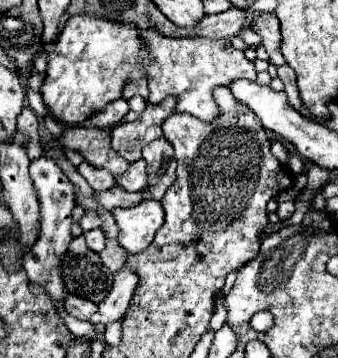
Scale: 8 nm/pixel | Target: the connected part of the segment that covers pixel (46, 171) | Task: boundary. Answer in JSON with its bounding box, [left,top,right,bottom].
[22,157,76,301]

